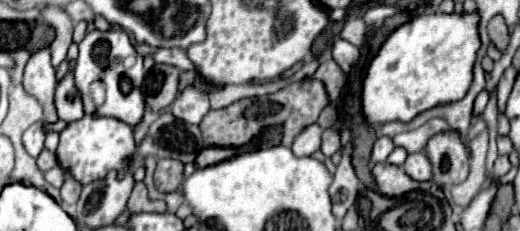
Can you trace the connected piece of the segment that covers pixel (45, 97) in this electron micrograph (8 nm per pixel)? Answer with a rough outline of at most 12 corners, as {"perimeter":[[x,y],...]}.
{"perimeter":[[50,50],[30,56],[24,88],[44,108],[44,122],[58,122],[56,70]]}

